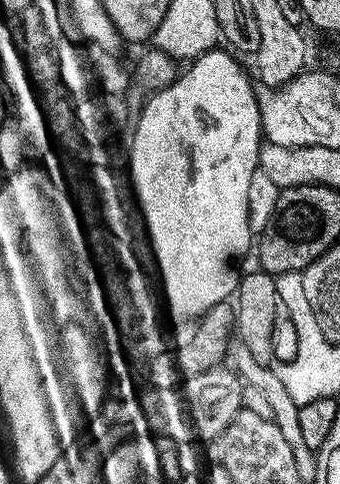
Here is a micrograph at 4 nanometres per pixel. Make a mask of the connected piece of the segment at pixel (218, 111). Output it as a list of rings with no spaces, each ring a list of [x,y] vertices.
[[[214,48],[206,51],[192,59],[188,63],[189,71],[178,73],[177,78],[162,89],[152,91],[148,95],[145,107],[141,110],[141,119],[137,122],[137,131],[133,134],[133,151],[129,154],[128,177],[131,179],[134,195],[137,204],[141,208],[141,214],[145,217],[145,227],[149,233],[149,239],[153,245],[153,261],[155,270],[161,273],[161,286],[165,289],[163,302],[167,307],[167,314],[177,322],[189,322],[200,320],[205,317],[209,310],[218,309],[222,305],[224,298],[232,299],[237,289],[239,273],[233,265],[237,258],[241,258],[251,250],[251,231],[249,229],[249,213],[247,212],[247,188],[251,184],[251,176],[259,168],[261,160],[261,148],[263,145],[263,135],[261,133],[261,109],[257,103],[258,91],[253,90],[254,79],[245,75],[245,70],[236,62],[228,49]]]

